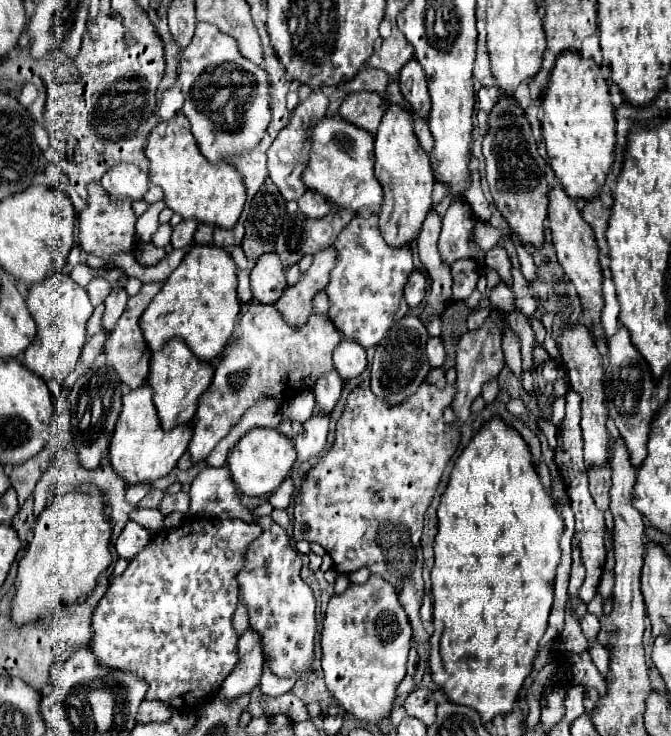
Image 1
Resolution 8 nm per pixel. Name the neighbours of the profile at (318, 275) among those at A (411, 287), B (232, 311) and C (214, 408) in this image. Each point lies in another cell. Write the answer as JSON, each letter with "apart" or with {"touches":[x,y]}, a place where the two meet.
{"A":"apart","B":"apart","C":{"touches":[287,323]}}

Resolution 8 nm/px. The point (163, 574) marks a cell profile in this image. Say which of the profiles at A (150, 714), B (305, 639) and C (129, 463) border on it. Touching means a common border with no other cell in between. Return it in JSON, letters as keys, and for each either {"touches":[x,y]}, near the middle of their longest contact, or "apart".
{"A":{"touches":[161,701]},"B":{"touches":[244,563]},"C":"apart"}

